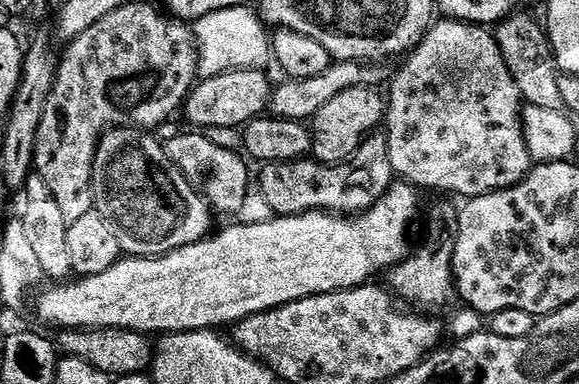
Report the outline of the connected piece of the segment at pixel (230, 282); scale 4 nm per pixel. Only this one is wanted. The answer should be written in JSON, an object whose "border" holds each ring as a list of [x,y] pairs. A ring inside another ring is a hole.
{"border":[[[395,180],[377,204],[354,216],[325,210],[285,214],[261,224],[227,226],[220,234],[212,233],[185,248],[160,254],[158,258],[124,256],[109,272],[52,285],[55,287],[39,298],[39,318],[43,322],[56,322],[56,327],[68,330],[100,326],[138,330],[148,336],[180,334],[182,330],[230,327],[251,314],[263,314],[302,298],[351,290],[370,283],[374,274],[390,271],[407,261],[413,250],[411,225],[419,214],[419,194],[411,183]]]}

